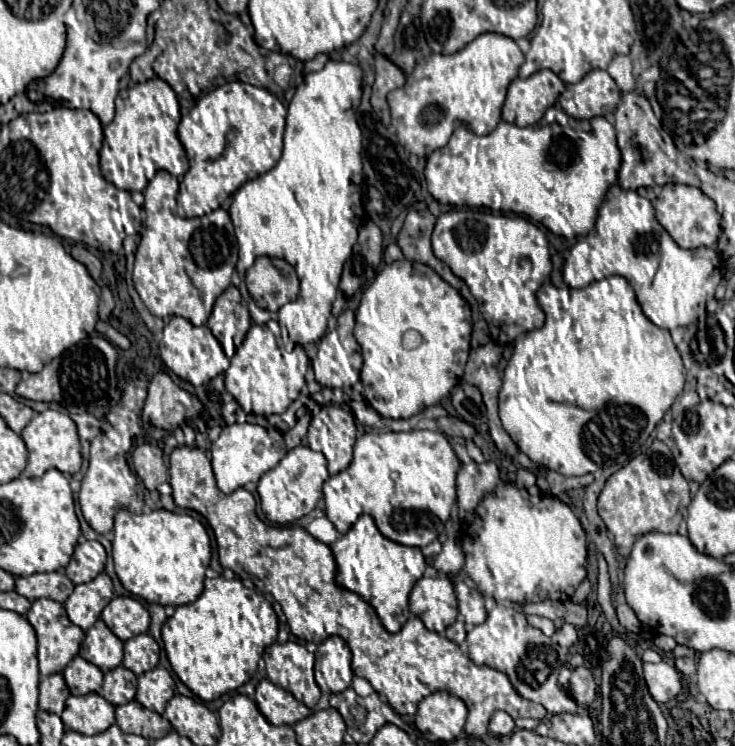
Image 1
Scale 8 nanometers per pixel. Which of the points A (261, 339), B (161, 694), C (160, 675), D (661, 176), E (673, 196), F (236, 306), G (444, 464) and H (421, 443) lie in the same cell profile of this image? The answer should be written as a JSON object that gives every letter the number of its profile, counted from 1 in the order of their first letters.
{"A":1,"B":2,"C":2,"D":3,"E":4,"F":5,"G":6,"H":6}

